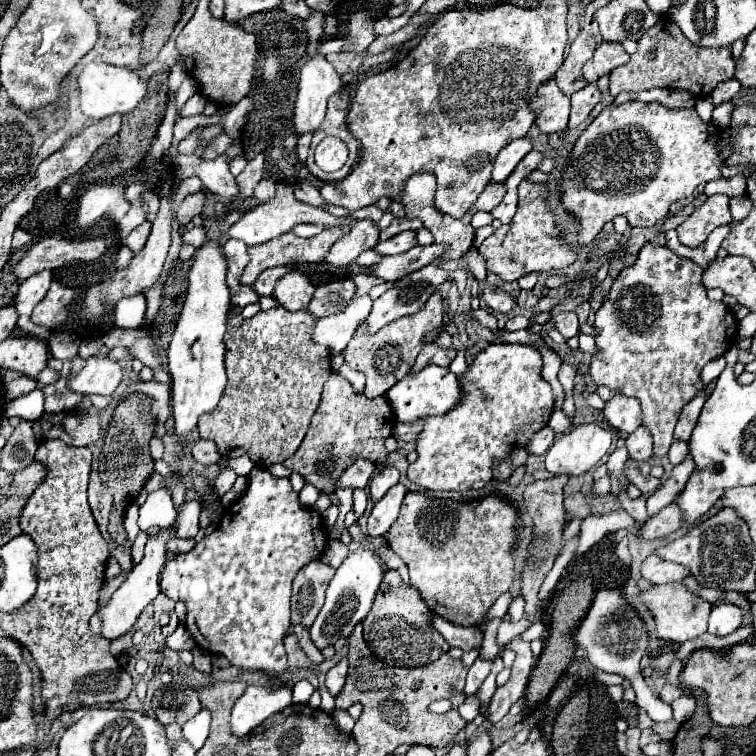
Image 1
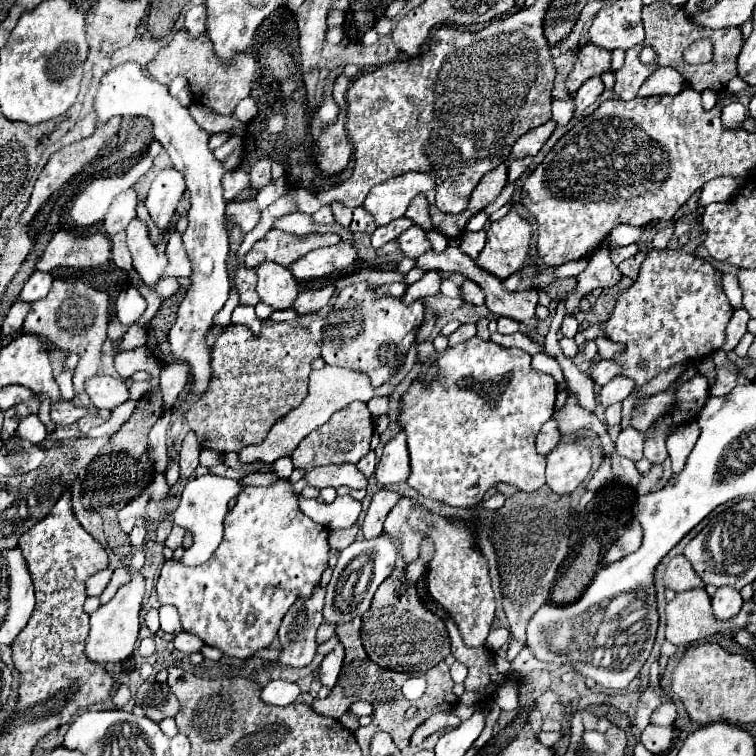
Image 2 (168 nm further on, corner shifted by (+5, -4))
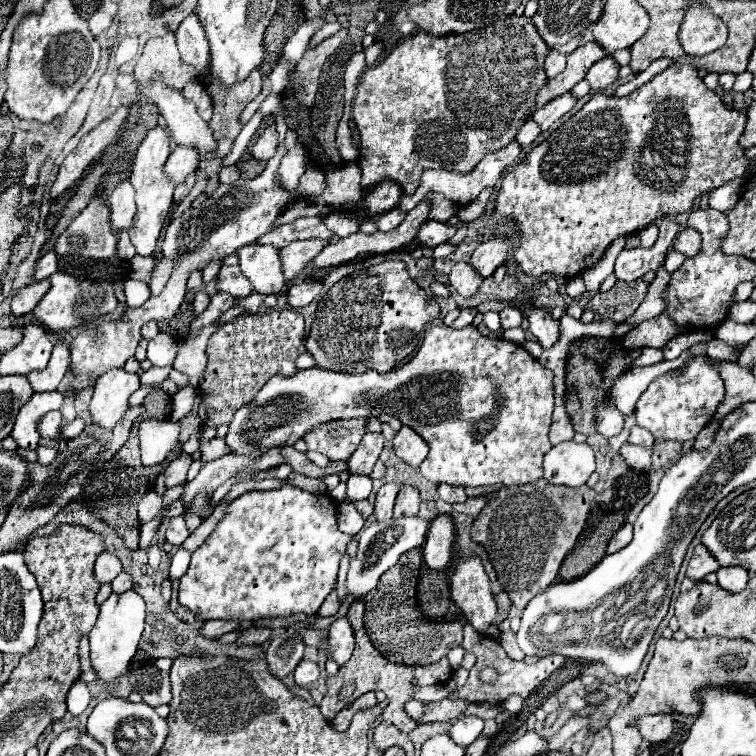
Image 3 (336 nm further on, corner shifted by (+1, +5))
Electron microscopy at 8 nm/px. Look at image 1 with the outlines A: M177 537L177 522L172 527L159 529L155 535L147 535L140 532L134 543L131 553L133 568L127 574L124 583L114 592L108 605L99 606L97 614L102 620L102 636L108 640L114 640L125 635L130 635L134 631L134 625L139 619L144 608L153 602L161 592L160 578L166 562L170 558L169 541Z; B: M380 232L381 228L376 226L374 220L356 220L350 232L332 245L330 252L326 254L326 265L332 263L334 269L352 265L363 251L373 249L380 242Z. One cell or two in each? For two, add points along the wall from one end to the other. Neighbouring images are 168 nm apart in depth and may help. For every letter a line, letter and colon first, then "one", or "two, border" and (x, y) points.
A: two, border (148, 535), (143, 556), (134, 565)
B: one

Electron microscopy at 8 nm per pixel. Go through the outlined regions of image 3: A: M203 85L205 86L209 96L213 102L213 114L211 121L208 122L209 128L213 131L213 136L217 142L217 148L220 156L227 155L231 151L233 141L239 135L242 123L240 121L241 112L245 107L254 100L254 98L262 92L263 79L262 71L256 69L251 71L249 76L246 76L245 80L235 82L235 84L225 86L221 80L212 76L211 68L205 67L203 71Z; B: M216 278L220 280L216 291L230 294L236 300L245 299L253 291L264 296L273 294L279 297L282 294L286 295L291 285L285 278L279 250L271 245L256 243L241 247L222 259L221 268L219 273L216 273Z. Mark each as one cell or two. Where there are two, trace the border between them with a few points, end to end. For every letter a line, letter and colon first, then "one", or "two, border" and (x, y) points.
A: one
B: two, border (236, 251), (241, 272), (250, 281), (254, 290)

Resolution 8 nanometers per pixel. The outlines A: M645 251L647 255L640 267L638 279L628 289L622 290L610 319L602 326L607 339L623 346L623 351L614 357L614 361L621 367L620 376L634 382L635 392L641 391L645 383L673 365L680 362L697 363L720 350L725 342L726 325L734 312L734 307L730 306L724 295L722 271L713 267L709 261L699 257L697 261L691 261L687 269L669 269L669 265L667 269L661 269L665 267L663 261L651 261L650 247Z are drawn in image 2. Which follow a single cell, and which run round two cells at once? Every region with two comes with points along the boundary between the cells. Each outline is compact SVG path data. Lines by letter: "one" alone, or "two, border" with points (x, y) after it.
A: one

